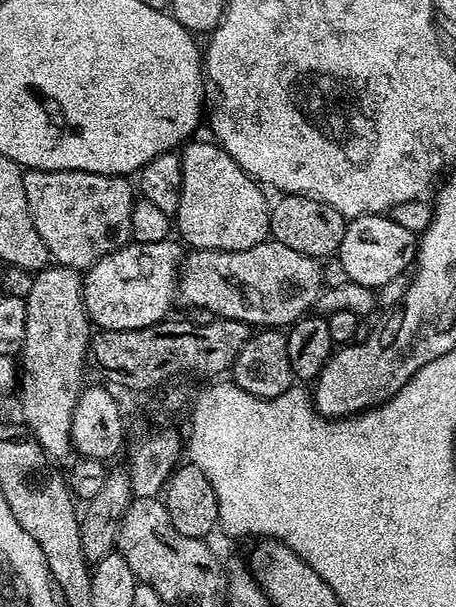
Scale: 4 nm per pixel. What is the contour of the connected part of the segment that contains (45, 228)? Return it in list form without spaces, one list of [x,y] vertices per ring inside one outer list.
[[[39,168],[23,171],[22,177],[24,194],[28,194],[28,210],[32,214],[32,222],[40,238],[44,238],[44,246],[48,246],[50,259],[54,264],[85,270],[91,268],[100,258],[131,243],[132,206],[136,192],[127,177],[95,172],[45,172]]]

